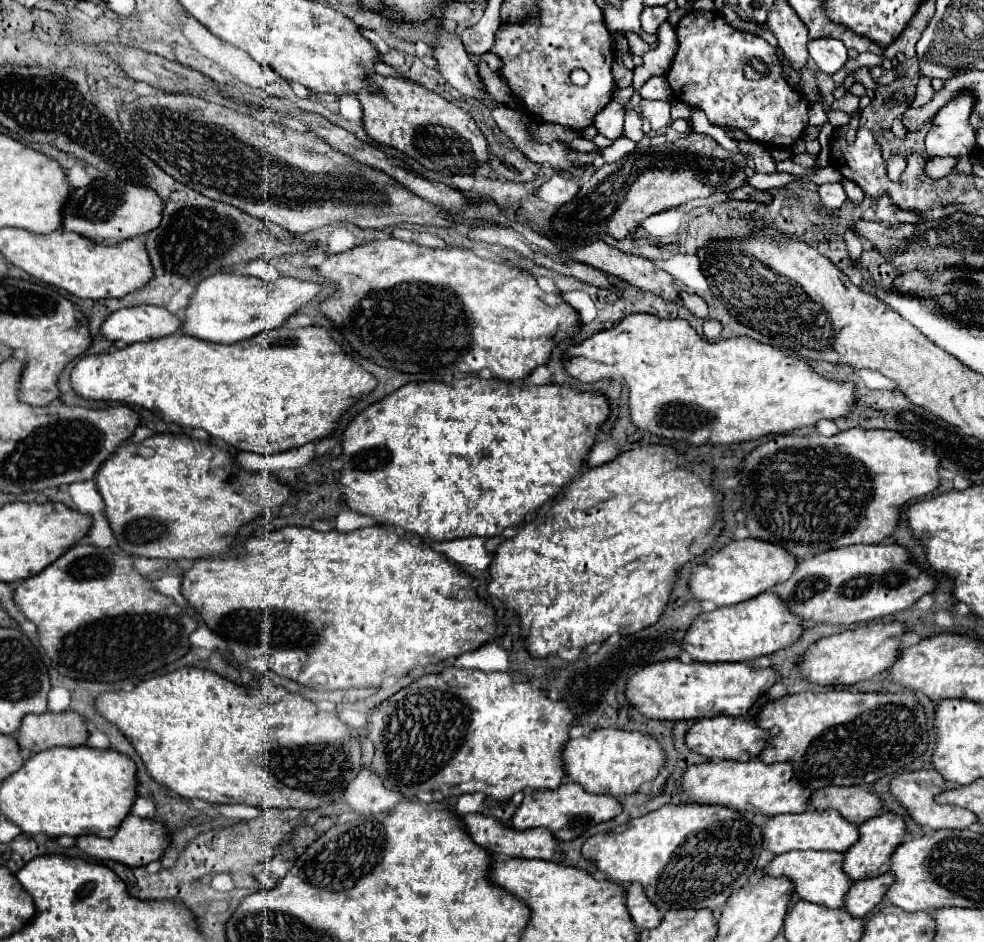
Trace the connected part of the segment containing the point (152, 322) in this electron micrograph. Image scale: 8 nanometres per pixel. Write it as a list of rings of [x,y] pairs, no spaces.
[[[137,305],[111,313],[101,325],[101,335],[109,341],[123,341],[129,345],[171,335],[179,327],[181,321],[167,309],[155,305]]]

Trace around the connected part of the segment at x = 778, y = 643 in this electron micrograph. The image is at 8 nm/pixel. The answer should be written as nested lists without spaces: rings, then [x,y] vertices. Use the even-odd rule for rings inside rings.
[[[765,591],[759,597],[753,597],[745,603],[731,607],[717,607],[711,613],[701,613],[699,617],[695,617],[695,621],[691,623],[679,645],[693,657],[693,661],[699,663],[721,663],[721,661],[739,663],[789,647],[801,637],[801,633],[803,633],[801,619],[791,615],[785,603],[773,591]]]

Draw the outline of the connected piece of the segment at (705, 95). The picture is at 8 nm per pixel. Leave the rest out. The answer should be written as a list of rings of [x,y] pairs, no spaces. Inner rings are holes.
[[[689,11],[677,23],[677,37],[679,37],[679,49],[667,73],[667,81],[677,101],[703,109],[707,119],[713,125],[743,129],[753,141],[759,143],[767,143],[775,147],[791,147],[797,139],[801,139],[803,129],[807,127],[809,101],[801,93],[789,87],[781,71],[781,61],[775,55],[775,49],[765,39],[733,29],[731,25],[725,23],[725,19],[717,11]],[[751,59],[763,59],[769,65],[767,75],[761,77],[759,81],[745,79],[745,65]]]

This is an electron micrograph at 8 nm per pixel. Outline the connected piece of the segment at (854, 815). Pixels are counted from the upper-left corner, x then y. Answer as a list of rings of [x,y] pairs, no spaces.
[[[827,787],[811,795],[809,807],[817,811],[839,811],[843,819],[861,825],[881,811],[881,801],[863,787]]]

